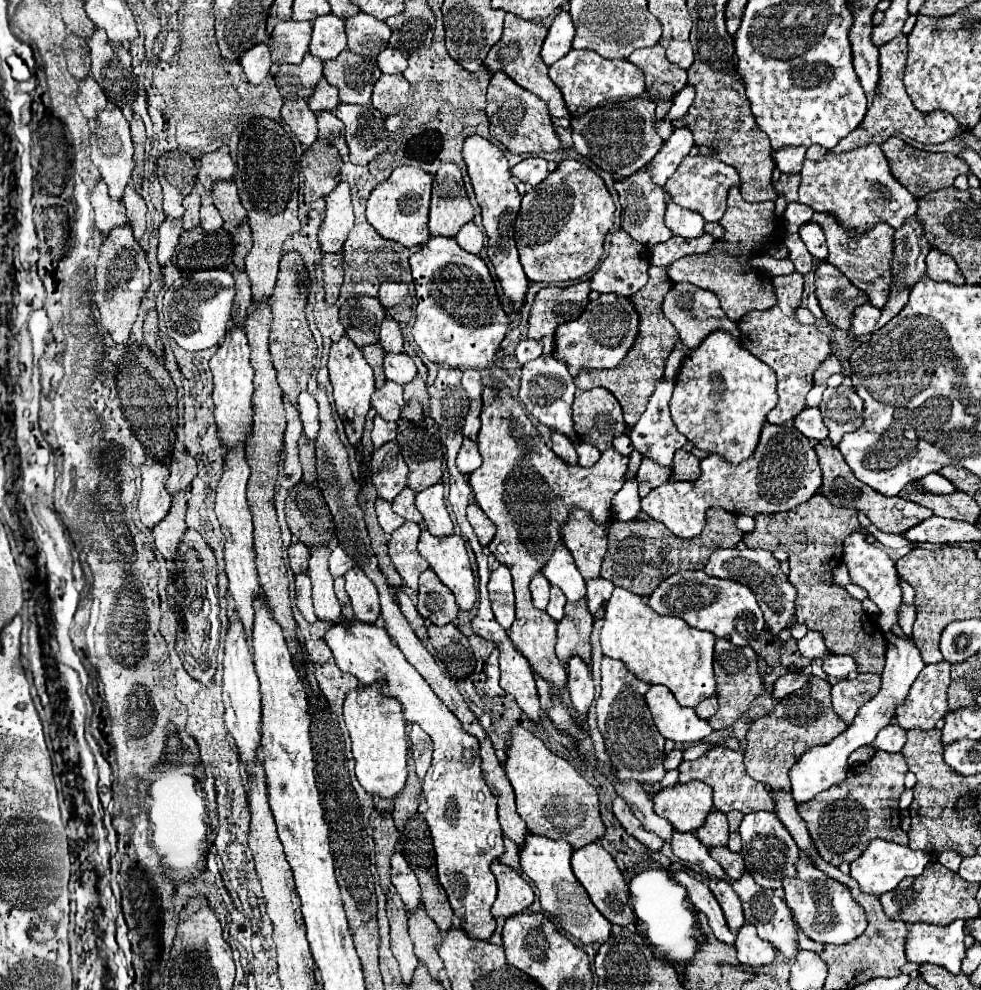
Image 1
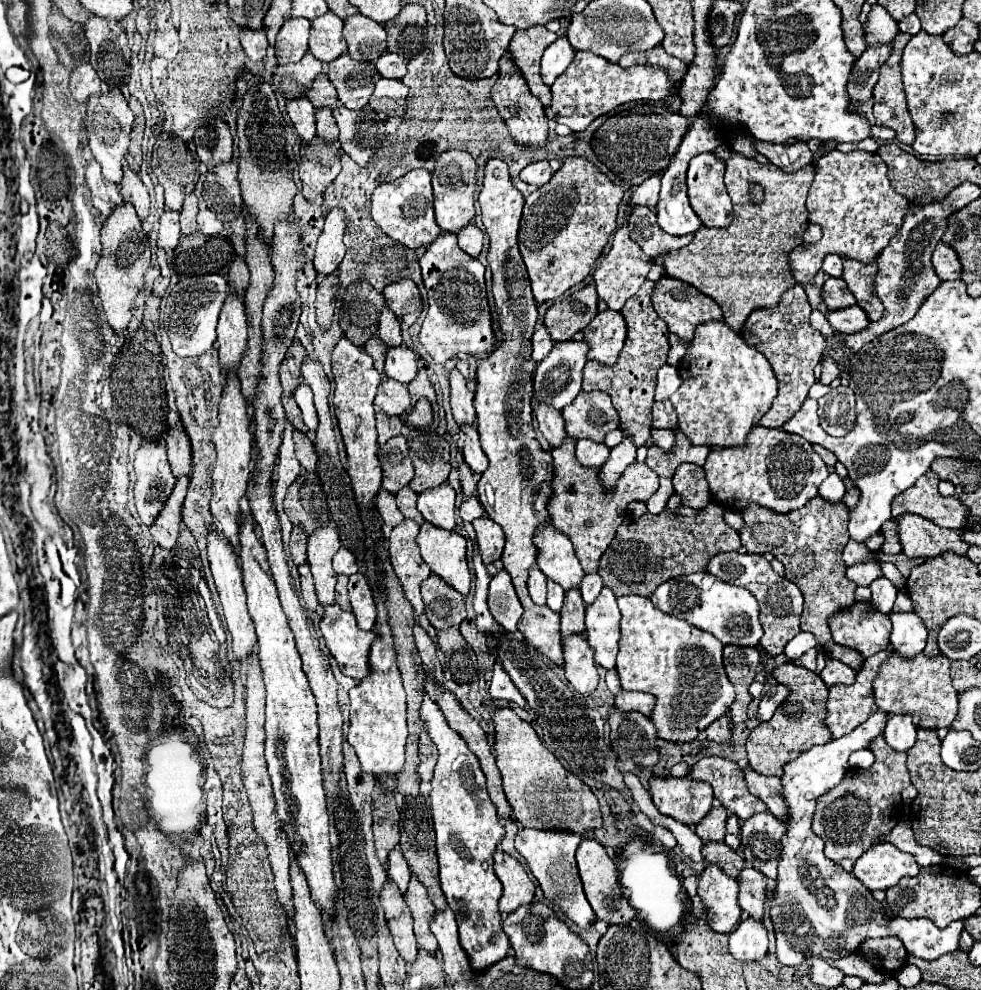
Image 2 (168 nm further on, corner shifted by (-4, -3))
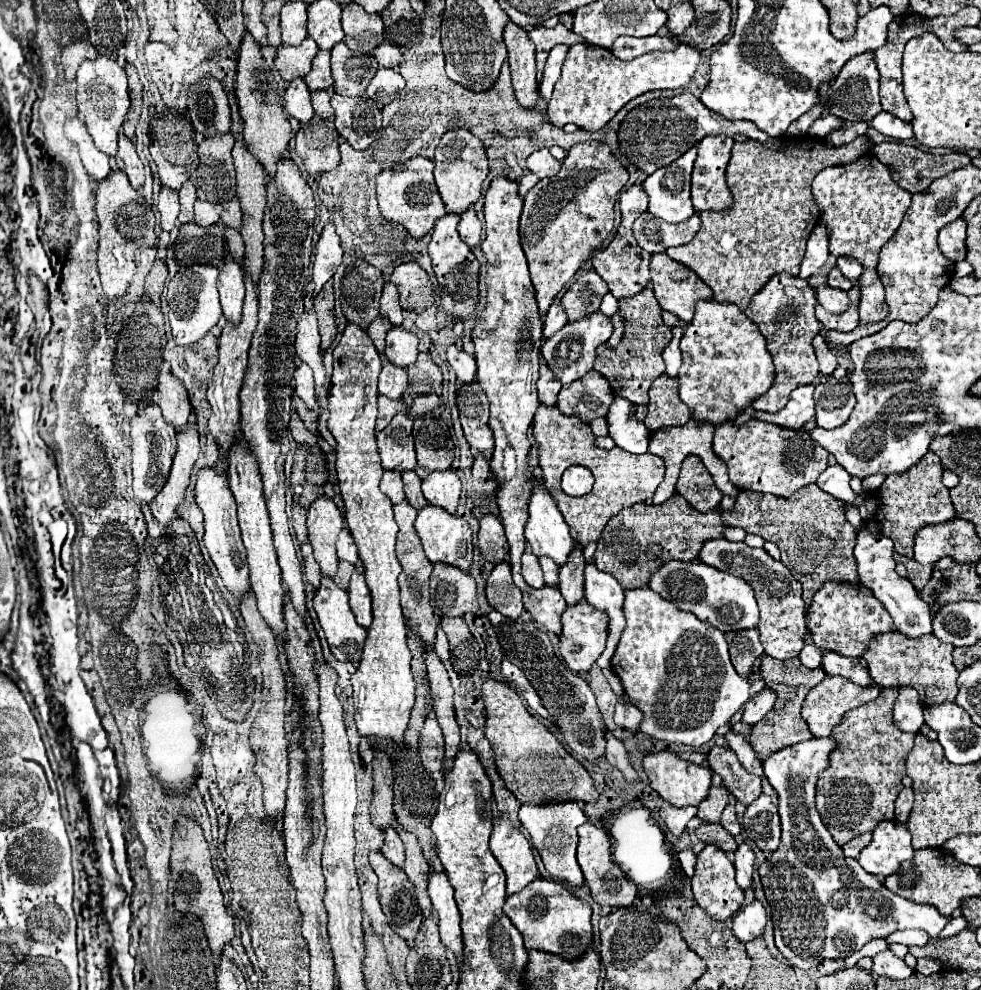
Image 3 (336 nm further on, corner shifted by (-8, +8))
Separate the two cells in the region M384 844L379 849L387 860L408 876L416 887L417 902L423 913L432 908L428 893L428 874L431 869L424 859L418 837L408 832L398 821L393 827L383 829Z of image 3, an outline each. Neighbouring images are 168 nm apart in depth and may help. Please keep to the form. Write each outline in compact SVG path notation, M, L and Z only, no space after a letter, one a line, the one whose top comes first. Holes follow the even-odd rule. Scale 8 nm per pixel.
M395 821L393 828L400 835L405 847L405 861L402 871L408 876L410 883L416 887L417 902L425 914L432 908L428 893L428 874L431 867L424 859L418 837L408 832L398 821Z
M393 827L383 829L384 832L384 844L379 849L387 860L390 860L392 864L395 864L399 868L404 866L405 861L405 847L400 839L400 835L396 833Z

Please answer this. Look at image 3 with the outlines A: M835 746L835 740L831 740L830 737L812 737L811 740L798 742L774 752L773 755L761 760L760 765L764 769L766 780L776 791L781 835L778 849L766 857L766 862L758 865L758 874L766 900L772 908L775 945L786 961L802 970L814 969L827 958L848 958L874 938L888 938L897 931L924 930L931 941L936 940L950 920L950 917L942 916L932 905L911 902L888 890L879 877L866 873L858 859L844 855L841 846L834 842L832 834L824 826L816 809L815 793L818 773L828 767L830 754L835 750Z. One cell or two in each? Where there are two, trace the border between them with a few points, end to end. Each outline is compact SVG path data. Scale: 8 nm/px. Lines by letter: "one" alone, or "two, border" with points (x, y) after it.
A: one

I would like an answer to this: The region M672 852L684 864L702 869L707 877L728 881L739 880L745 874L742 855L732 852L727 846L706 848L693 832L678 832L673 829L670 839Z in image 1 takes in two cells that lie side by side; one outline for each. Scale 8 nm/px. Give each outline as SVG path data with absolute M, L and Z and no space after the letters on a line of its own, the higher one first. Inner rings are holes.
M673 829L670 844L679 861L691 867L698 866L707 877L727 879L722 866L710 856L709 849L700 842L695 833Z
M714 846L709 848L709 853L716 863L722 866L728 881L739 880L745 874L745 865L742 855L738 852L732 852L727 846Z

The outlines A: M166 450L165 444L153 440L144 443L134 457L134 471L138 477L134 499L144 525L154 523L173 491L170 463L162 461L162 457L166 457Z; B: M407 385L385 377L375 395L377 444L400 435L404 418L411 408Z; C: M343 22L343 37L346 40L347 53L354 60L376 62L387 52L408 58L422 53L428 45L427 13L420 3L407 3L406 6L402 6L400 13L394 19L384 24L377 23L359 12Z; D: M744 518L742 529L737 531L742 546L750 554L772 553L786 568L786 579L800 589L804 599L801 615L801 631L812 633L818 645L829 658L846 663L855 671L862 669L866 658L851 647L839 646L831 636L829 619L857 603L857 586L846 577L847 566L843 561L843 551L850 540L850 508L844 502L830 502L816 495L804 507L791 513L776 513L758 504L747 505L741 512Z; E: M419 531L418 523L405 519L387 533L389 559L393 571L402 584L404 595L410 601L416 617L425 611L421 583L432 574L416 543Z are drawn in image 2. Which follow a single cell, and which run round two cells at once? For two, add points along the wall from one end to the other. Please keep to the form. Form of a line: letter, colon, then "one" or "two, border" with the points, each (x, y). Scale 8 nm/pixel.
A: one
B: two, border (376, 410), (379, 409), (389, 416), (399, 416), (403, 419)
C: two, border (383, 24), (386, 38), (388, 51)
D: one
E: one

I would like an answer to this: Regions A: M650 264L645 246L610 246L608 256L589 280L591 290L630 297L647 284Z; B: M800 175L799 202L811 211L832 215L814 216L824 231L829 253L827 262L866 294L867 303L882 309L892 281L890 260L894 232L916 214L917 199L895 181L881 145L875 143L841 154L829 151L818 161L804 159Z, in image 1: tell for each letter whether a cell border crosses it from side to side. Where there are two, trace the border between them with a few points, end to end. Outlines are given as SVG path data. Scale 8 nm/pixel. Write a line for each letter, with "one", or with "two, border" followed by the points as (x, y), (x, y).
A: one
B: two, border (831, 216), (846, 230), (855, 234), (862, 234), (880, 222), (887, 223), (894, 231)

